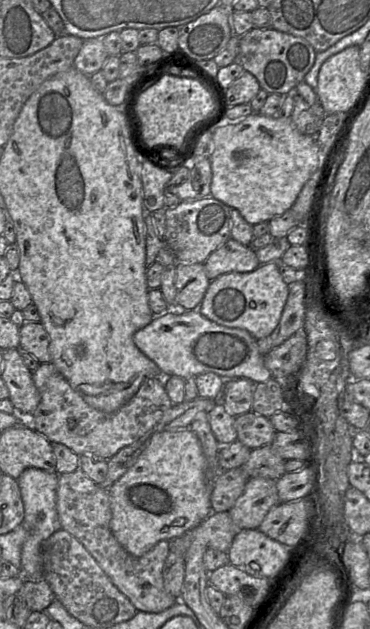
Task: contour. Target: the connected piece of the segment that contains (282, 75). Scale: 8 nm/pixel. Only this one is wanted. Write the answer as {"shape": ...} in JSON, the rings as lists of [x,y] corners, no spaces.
{"shape":[[[252,28],[239,37],[238,62],[245,71],[258,80],[260,87],[268,93],[293,93],[312,68],[317,52],[304,38],[278,31],[274,28]]]}

